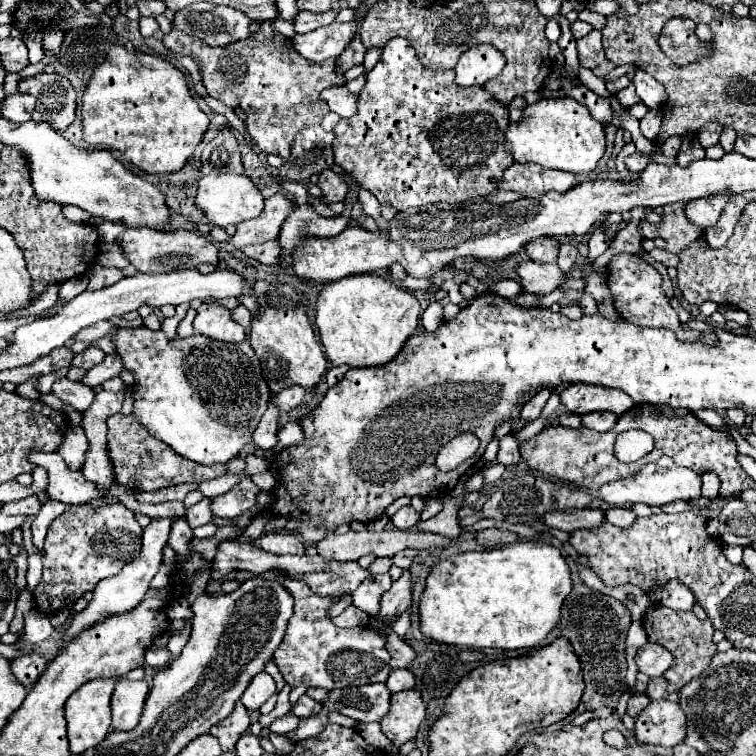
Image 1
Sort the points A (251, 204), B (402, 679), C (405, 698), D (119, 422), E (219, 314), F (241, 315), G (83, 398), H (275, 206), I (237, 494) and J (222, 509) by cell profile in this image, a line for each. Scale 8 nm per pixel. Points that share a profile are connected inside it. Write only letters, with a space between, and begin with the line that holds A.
A
B
C
D
E
F
G
H
I J

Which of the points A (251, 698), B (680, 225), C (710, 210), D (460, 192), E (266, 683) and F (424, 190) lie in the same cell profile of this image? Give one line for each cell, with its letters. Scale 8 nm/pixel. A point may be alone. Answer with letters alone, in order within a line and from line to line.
A E
B
C
D F

